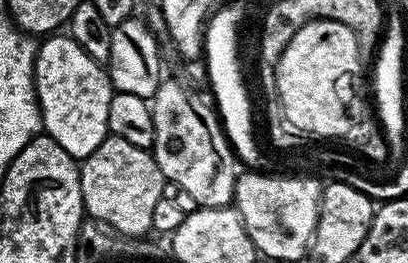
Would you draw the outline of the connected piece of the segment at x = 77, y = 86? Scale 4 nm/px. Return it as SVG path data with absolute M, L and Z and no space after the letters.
M55 33L39 43L39 52L35 58L35 92L39 98L42 130L77 161L89 158L93 149L97 149L97 145L101 145L101 141L107 138L109 101L113 94L111 78L107 76L104 64L93 61L93 57L89 57L89 53L85 53L85 49L81 49L81 45L77 45L70 34Z

